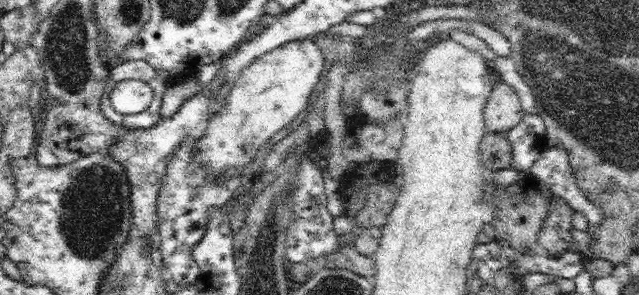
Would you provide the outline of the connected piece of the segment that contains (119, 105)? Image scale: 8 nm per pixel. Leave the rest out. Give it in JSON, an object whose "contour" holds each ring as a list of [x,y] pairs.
{"contour":[[[138,78],[118,82],[110,93],[112,108],[126,115],[146,111],[153,104],[154,97],[154,86]]]}

